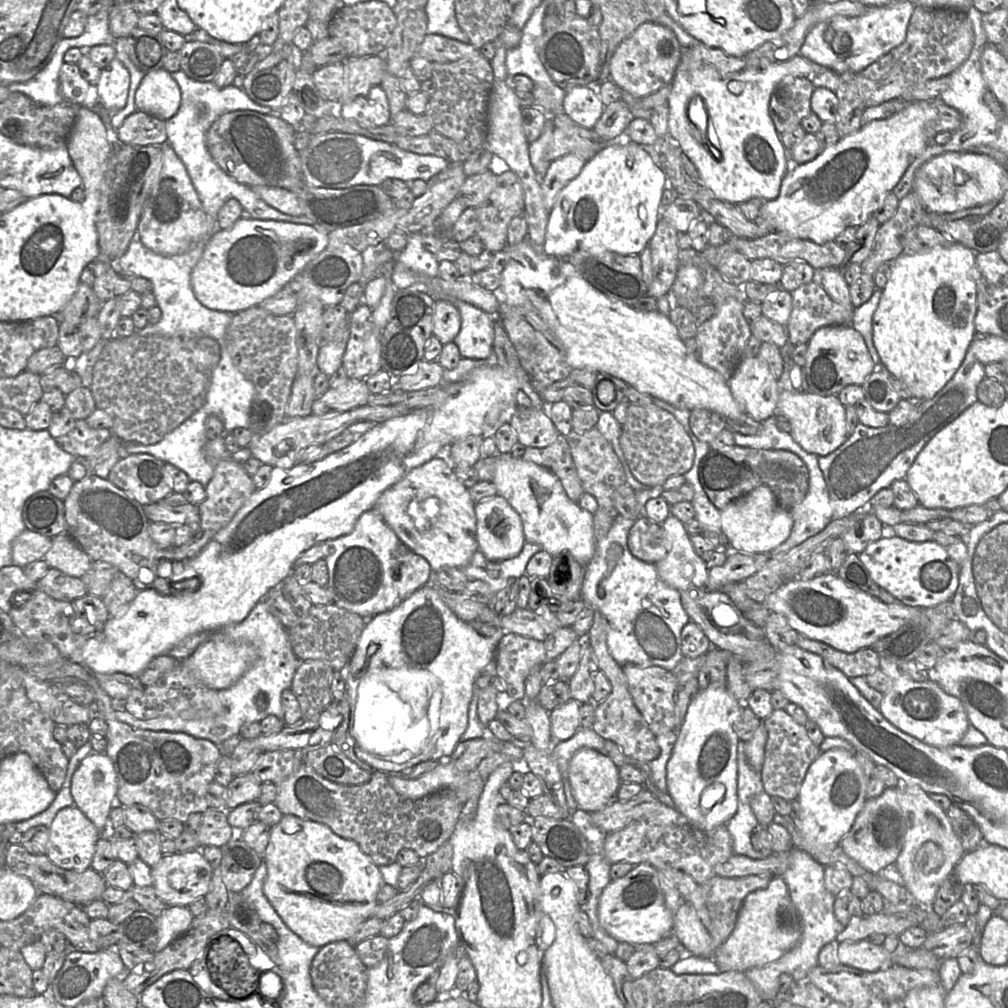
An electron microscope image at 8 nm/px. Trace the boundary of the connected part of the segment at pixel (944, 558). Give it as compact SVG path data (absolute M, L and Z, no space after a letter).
M896 535L882 536L858 557L880 588L908 606L929 608L950 601L959 584L961 565L954 562L947 549L936 541L911 542Z

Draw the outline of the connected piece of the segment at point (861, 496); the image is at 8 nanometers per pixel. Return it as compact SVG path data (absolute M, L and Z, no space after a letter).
M971 346L953 377L931 399L916 401L916 407L905 423L871 428L858 423L853 434L835 451L818 457L829 492L833 519L848 517L866 508L883 488L904 479L919 452L935 434L954 421L964 410L978 401L977 387L986 378L985 365L974 355Z

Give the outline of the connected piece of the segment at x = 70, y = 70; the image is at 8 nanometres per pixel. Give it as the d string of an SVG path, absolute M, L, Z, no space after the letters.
M63 63L59 82L61 93L66 102L82 105L88 109L94 109L99 105L98 99L93 93L93 88L81 75L77 64Z

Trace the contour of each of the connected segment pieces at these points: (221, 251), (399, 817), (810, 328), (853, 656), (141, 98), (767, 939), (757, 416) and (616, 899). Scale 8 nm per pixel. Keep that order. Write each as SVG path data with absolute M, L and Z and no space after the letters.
M244 214L230 228L216 230L191 273L196 299L206 308L236 313L273 296L318 254L326 250L328 232L314 226L259 220Z
M496 752L483 759L475 770L463 772L458 785L417 800L398 794L389 783L390 775L381 771L371 772L371 779L365 784L350 786L334 783L302 764L276 785L274 804L283 815L324 824L337 836L355 841L378 867L395 863L402 849L411 849L424 860L449 840L460 819L474 816L486 779L509 761L512 758Z
M814 281L793 290L791 296L792 311L785 328L788 341L795 346L808 343L821 327L851 325L855 307L835 302Z
M802 634L798 635L795 645L821 656L826 663L843 672L848 678L866 676L880 668L880 656L871 647L848 653Z
M161 68L144 75L135 94L137 110L167 121L180 104L180 88L168 71Z
M773 877L767 888L747 895L733 932L715 950L713 960L721 972L745 972L779 959L798 943L802 933L803 920L790 898L786 882L782 877Z
M760 356L743 357L728 385L743 411L756 421L762 423L776 414L780 388Z
M640 863L624 877L612 880L599 902L599 921L603 929L618 942L631 945L654 945L673 932L673 916L665 903L658 870Z

